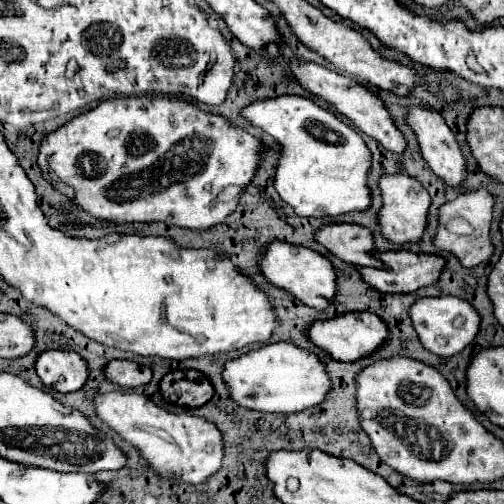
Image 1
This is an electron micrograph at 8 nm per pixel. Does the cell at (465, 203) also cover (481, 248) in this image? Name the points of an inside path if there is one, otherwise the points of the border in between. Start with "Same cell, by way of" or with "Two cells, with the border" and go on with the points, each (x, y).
Same cell, by way of (477, 211)

